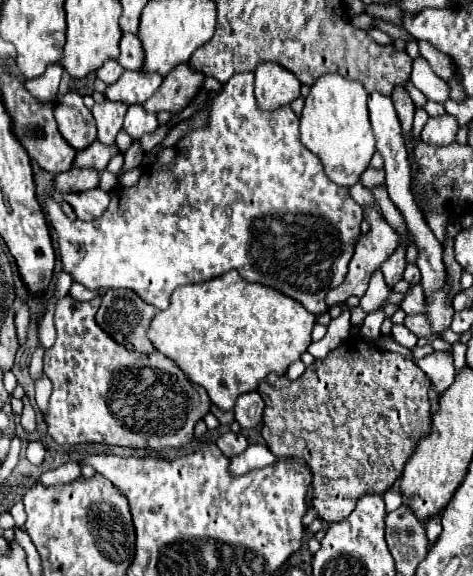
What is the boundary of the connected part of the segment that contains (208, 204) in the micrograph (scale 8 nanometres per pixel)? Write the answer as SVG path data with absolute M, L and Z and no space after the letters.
M243 72L243 74L235 74L223 88L221 92L215 96L215 102L211 106L209 112L209 120L205 124L205 128L201 130L193 130L187 136L178 140L175 146L165 148L161 152L161 156L149 164L139 182L131 188L115 188L113 190L113 198L109 208L105 210L105 214L97 220L91 222L81 222L81 220L69 220L65 216L65 212L61 210L61 204L55 200L55 196L51 192L47 192L43 196L43 204L45 204L45 212L47 218L51 222L51 226L55 228L57 236L59 236L59 252L61 252L61 264L63 270L69 272L73 276L75 282L91 288L91 290L103 290L103 288L131 288L135 290L145 302L157 306L159 310L165 310L169 306L169 298L173 294L173 290L177 286L185 286L185 284L195 284L195 282L205 282L211 278L217 278L225 272L229 272L231 268L237 270L247 282L257 282L257 284L265 284L271 286L291 298L295 298L297 302L301 302L309 312L319 314L327 310L325 304L325 294L339 286L347 274L347 266L355 248L355 240L359 236L359 226L363 220L363 210L361 206L351 198L349 188L339 188L337 184L331 184L331 180L327 180L327 176L323 176L323 164L319 164L319 158L313 152L307 152L307 148L303 148L301 140L299 140L299 116L291 110L291 106L283 106L277 108L273 112L265 112L257 106L255 100L255 92L253 92L253 74L251 72Z

